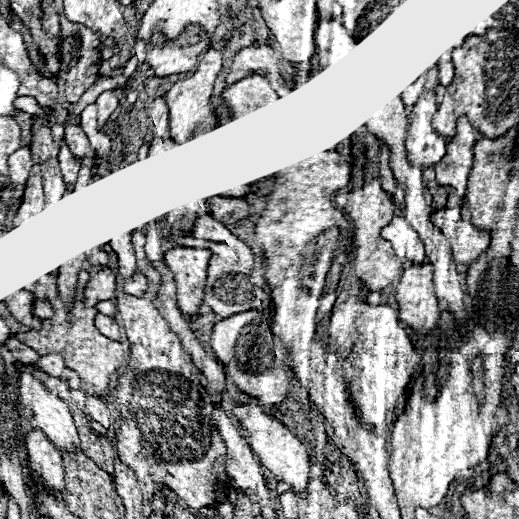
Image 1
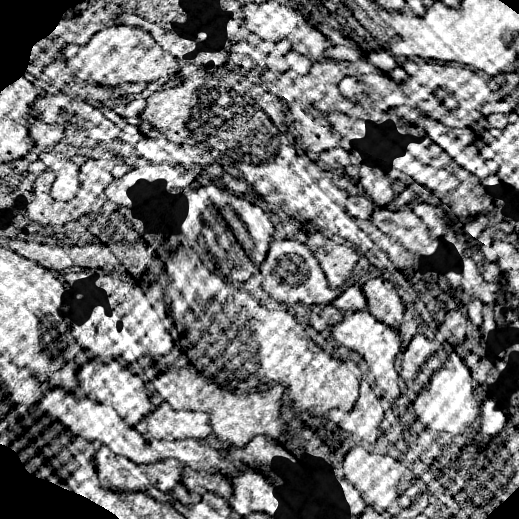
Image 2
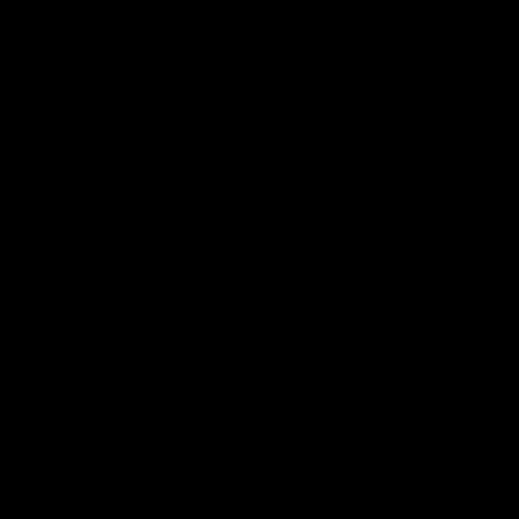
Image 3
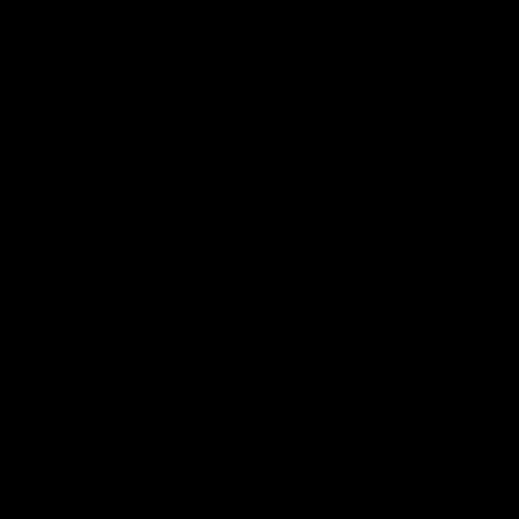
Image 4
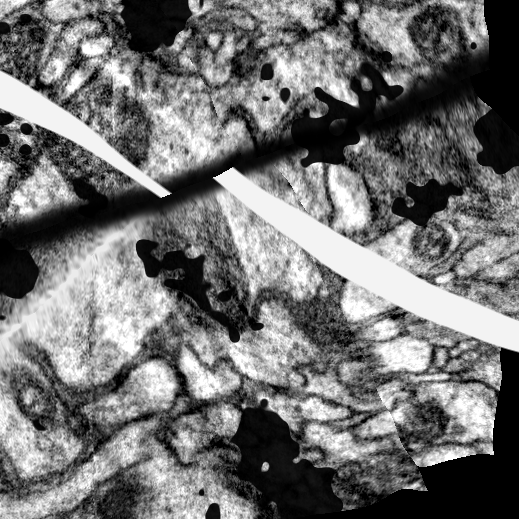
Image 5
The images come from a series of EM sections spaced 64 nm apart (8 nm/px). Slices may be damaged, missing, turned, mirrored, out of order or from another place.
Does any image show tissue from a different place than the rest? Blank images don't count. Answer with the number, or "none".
none

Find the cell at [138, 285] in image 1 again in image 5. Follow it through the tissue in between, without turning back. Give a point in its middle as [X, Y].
[206, 58]

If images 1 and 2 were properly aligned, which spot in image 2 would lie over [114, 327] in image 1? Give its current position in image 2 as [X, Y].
[330, 163]

